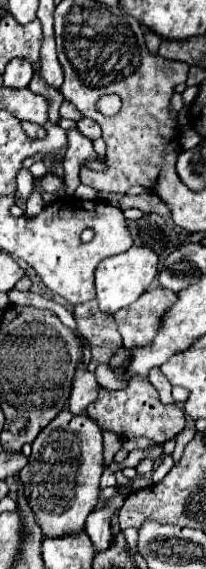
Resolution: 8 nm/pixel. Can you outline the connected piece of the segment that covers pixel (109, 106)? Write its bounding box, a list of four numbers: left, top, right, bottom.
[96,94,120,116]

